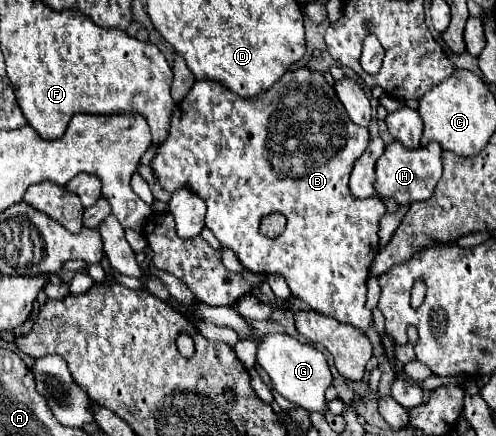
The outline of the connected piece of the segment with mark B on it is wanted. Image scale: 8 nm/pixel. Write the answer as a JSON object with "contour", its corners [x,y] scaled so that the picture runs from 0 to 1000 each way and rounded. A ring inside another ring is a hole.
{"contour":[[[607,154],[607,158],[599,158],[599,163],[579,163],[579,167],[571,172],[571,181],[563,181],[563,186],[558,186],[546,204],[538,204],[534,213],[526,213],[522,222],[514,222],[514,227],[506,227],[506,232],[486,227],[482,218],[466,213],[462,204],[454,204],[454,200],[450,200],[446,190],[438,190],[438,186],[393,186],[393,195],[389,195],[389,200],[385,200],[385,209],[373,218],[373,227],[369,227],[369,232],[361,232],[361,236],[353,241],[353,250],[349,250],[349,259],[345,259],[345,282],[341,282],[341,310],[337,310],[337,319],[333,319],[329,328],[321,328],[321,333],[317,333],[313,356],[308,356],[308,365],[304,365],[304,388],[308,388],[308,397],[313,397],[317,415],[325,420],[325,429],[329,429],[333,438],[349,443],[349,438],[357,438],[357,433],[365,433],[365,429],[381,429],[393,447],[401,447],[401,452],[413,461],[413,470],[417,470],[417,498],[413,498],[413,516],[417,516],[417,525],[421,525],[421,530],[425,530],[425,534],[429,534],[429,539],[446,553],[446,562],[450,562],[450,567],[458,567],[458,571],[474,576],[474,585],[482,589],[486,608],[490,608],[498,622],[518,626],[518,631],[567,631],[567,635],[575,635],[575,644],[579,644],[579,654],[583,654],[587,672],[591,672],[595,681],[611,686],[615,695],[623,695],[623,704],[627,704],[631,713],[651,718],[651,722],[659,722],[659,727],[675,727],[675,732],[683,732],[683,736],[696,736],[696,741],[708,741],[712,750],[720,750],[720,755],[728,755],[728,759],[736,764],[744,750],[752,750],[752,718],[748,718],[748,709],[740,709],[740,704],[736,704],[736,690],[740,690],[740,635],[744,635],[748,603],[752,603],[752,594],[756,594],[756,585],[760,585],[760,576],[764,576],[760,516],[764,516],[768,493],[780,484],[764,456],[756,456],[756,452],[748,452],[748,456],[720,456],[720,452],[712,452],[712,447],[708,447],[708,438],[704,438],[704,429],[700,429],[700,420],[704,420],[704,401],[708,401],[708,388],[712,388],[712,374],[716,374],[716,365],[724,365],[724,360],[736,351],[740,328],[744,328],[744,300],[740,300],[736,291],[716,287],[716,282],[700,268],[700,259],[696,259],[696,250],[692,250],[692,241],[688,241],[688,232],[683,232],[679,213],[675,213],[675,204],[671,204],[671,200],[655,186],[651,167],[647,167],[647,163],[627,163],[627,158],[619,158],[619,154]],[[546,489],[567,489],[567,493],[575,493],[575,502],[579,502],[579,521],[575,521],[575,530],[571,530],[567,539],[550,544],[550,548],[542,548],[538,539],[530,539],[530,534],[522,530],[526,502],[530,502],[530,498],[538,498],[538,493],[546,493]]]}

